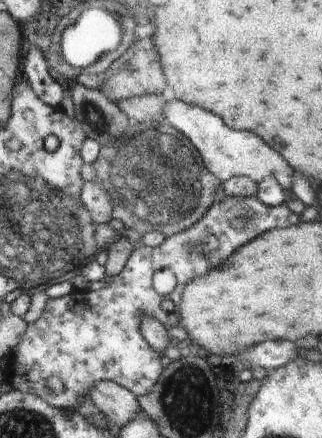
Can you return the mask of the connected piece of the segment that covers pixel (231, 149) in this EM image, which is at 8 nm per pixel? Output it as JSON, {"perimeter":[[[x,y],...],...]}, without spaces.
{"perimeter":[[[168,94],[168,103],[164,107],[165,122],[173,128],[183,132],[196,148],[199,148],[204,163],[210,168],[212,175],[217,176],[221,182],[230,178],[249,177],[257,184],[266,178],[274,178],[284,191],[292,191],[295,183],[295,169],[290,167],[274,149],[270,149],[258,135],[250,131],[233,130],[211,111],[192,104],[184,103]]]}

